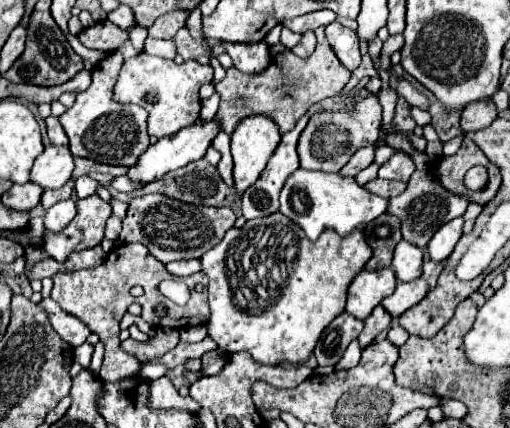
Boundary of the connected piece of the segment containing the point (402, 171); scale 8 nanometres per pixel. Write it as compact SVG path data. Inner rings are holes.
M397 149L387 163L379 167L379 177L381 179L399 179L407 183L415 171L415 163L411 155L407 155L403 149Z

